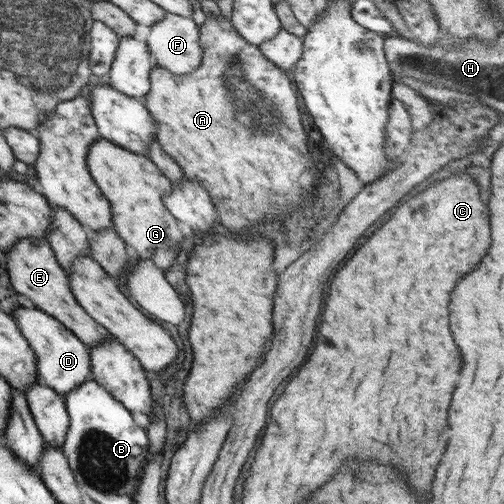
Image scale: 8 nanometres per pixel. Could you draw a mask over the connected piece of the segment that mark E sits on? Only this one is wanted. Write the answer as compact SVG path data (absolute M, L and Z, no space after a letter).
M20 239L11 249L7 250L6 266L14 290L28 296L36 307L59 320L88 347L114 339L104 326L98 324L78 304L70 290L67 272L57 261L47 239Z

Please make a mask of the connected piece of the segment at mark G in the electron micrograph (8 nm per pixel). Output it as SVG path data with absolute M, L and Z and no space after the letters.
M98 137L89 147L86 164L93 181L108 199L112 211L113 228L136 250L140 259L152 260L162 270L166 270L180 252L184 235L178 229L177 218L164 206L162 195L172 190L171 180L149 159L148 156L129 151L104 137Z

